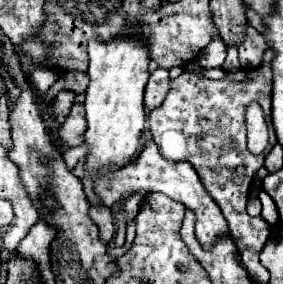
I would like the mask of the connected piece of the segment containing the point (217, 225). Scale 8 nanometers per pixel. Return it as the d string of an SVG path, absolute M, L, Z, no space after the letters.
M152 141L146 143L146 147L144 147L142 155L138 157L138 161L134 163L134 167L126 167L122 171L114 173L112 177L106 175L106 177L98 179L98 183L94 183L94 193L106 207L112 207L116 201L120 201L122 197L128 197L132 193L146 195L152 191L160 191L160 193L164 193L176 201L182 201L188 209L192 209L196 213L196 237L204 249L212 249L222 239L228 239L228 237L232 239L228 223L226 223L218 203L206 193L206 189L204 189L198 173L194 171L194 167L186 161L182 161L182 163L174 161L172 163L172 161L164 159Z

